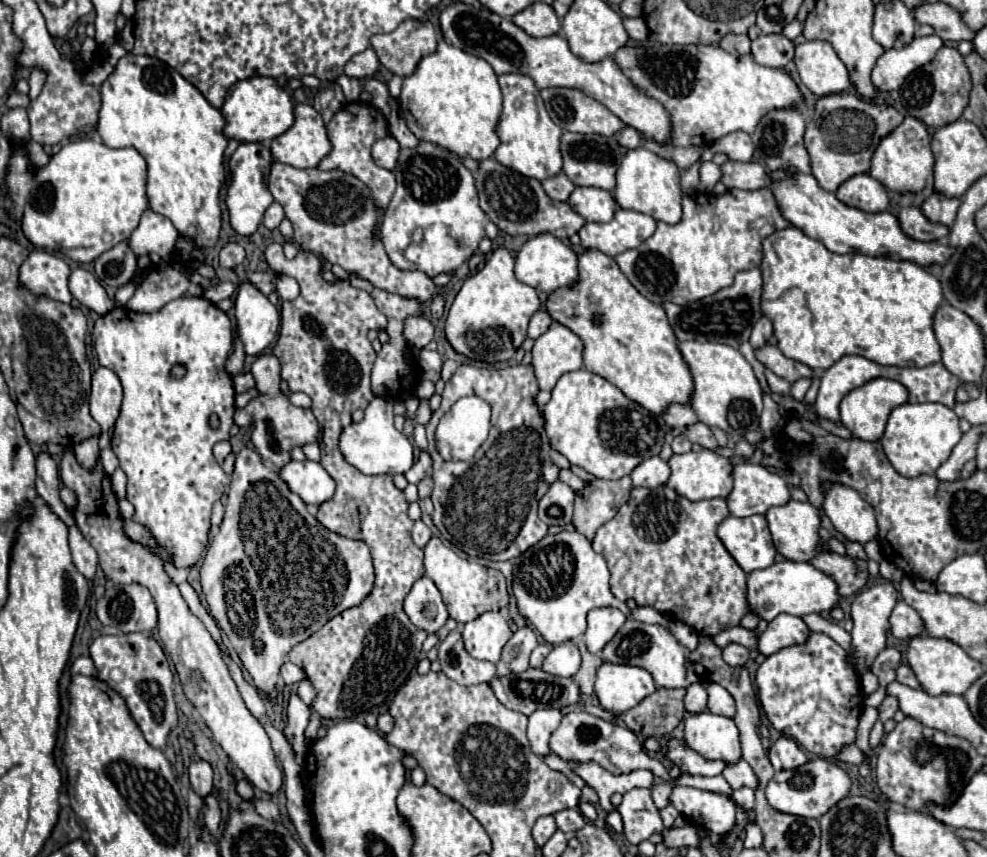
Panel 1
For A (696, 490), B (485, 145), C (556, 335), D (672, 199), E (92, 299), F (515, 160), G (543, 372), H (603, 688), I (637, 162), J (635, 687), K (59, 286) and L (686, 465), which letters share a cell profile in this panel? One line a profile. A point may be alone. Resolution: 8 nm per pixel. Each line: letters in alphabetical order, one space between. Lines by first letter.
A L
B
C G
D I
E
F
H J
K

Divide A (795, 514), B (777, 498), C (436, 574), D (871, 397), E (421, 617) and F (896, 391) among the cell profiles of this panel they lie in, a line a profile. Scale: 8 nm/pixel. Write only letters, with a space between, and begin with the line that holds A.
A
B
C
D F
E

